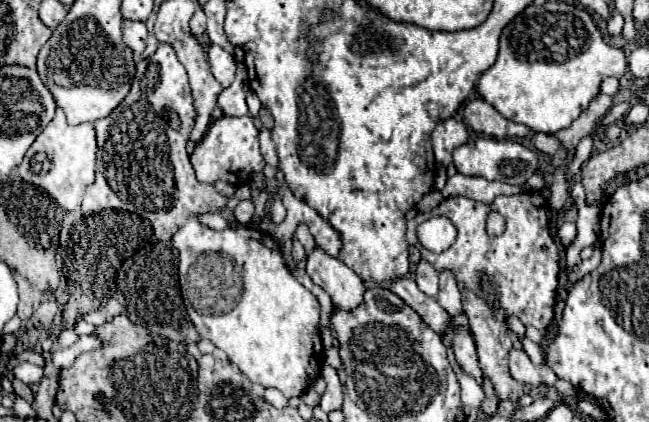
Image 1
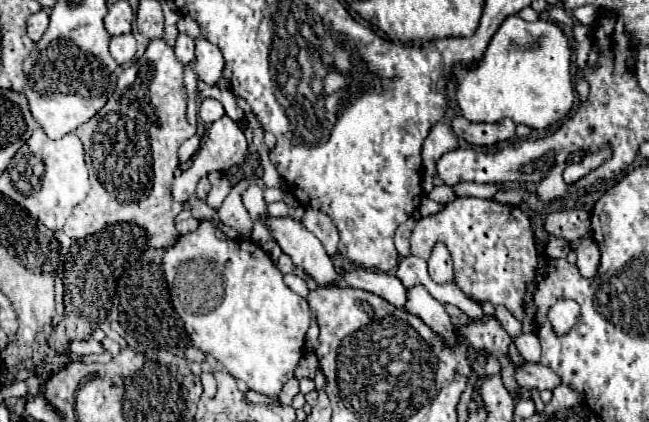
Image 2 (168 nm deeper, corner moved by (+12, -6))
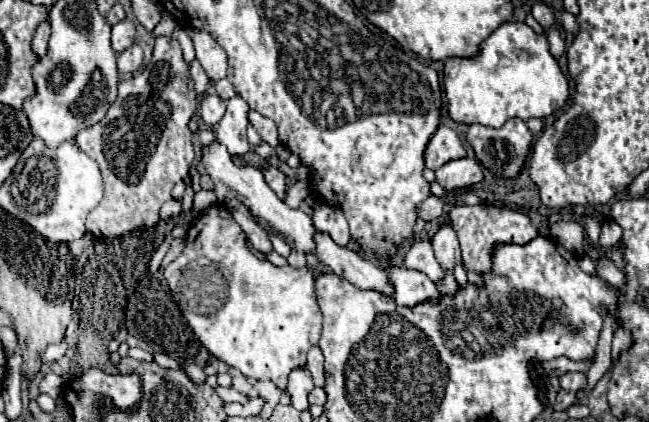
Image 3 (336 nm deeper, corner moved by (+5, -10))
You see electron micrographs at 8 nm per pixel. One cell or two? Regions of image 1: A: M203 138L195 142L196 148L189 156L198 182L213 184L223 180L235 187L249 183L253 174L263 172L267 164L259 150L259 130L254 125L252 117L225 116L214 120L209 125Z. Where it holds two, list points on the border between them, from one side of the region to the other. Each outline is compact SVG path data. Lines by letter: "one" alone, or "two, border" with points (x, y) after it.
A: one

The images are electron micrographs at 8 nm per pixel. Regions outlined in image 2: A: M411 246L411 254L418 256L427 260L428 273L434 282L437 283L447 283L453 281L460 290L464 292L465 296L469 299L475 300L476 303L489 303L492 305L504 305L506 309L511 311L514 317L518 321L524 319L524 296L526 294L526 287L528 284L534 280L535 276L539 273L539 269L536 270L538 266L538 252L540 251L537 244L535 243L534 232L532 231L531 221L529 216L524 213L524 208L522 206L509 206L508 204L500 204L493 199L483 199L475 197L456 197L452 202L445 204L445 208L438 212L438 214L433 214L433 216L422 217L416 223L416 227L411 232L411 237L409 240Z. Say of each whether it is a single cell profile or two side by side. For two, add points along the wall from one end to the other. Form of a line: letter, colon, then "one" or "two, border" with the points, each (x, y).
A: two, border (427, 259), (431, 248), (437, 242), (441, 242), (447, 248), (452, 260), (453, 280)

